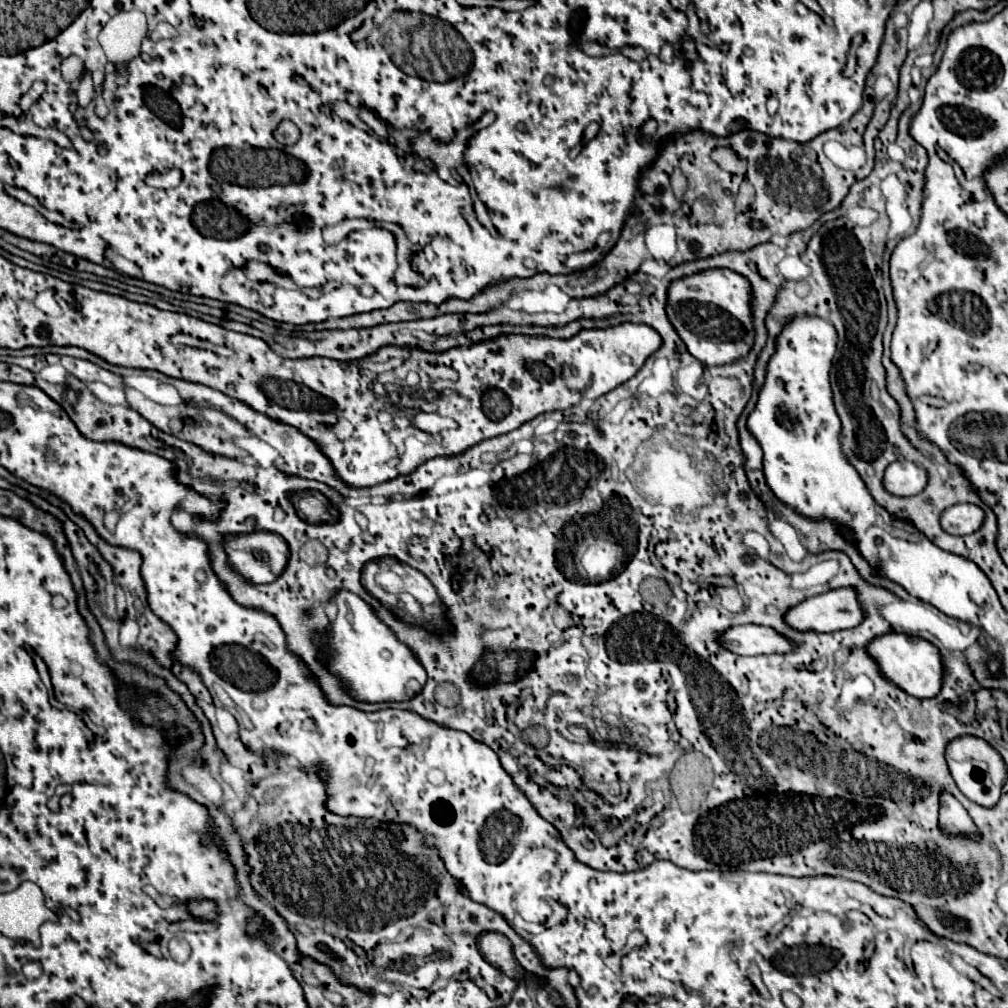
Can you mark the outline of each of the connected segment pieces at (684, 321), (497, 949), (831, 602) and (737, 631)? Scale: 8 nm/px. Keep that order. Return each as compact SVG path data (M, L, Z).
M705 269L671 281L667 289L667 319L687 351L705 365L725 365L745 357L753 345L749 315L749 281L729 269Z
M483 933L479 937L479 951L483 953L483 957L487 957L489 963L497 963L497 967L503 973L513 973L515 975L515 957L513 957L513 949L511 949L511 941L507 941L507 937L503 937L501 933Z
M835 589L797 603L787 611L785 621L799 631L833 633L857 627L863 621L863 609L855 589Z
M737 625L729 627L719 645L735 655L767 655L767 653L787 653L791 651L791 641L771 627L761 625Z

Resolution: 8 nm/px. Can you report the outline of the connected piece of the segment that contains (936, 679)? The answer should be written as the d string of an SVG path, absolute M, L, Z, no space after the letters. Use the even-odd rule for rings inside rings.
M885 633L883 637L875 637L875 641L867 643L867 655L877 663L883 677L903 689L907 695L917 699L935 697L941 689L943 665L935 645L921 637L911 637L907 633Z

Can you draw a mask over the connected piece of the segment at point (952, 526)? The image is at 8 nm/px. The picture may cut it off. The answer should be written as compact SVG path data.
M969 503L953 505L941 513L939 521L943 525L943 531L947 531L951 535L969 535L981 527L983 511Z

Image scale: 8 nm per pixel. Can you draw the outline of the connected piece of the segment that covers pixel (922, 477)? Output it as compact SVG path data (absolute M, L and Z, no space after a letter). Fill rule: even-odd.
M905 459L891 463L883 475L883 487L887 489L887 493L895 497L917 495L923 491L925 485L927 485L925 469Z

